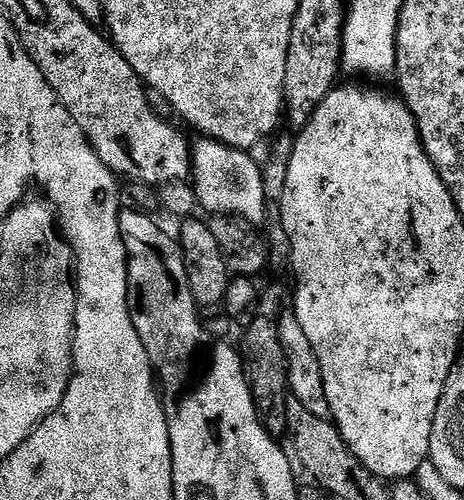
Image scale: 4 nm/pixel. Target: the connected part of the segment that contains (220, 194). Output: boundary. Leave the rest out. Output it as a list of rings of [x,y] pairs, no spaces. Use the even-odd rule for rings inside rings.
[[[200,138],[200,141],[191,145],[192,150],[192,174],[190,183],[196,192],[196,199],[201,209],[205,208],[208,214],[219,214],[222,216],[240,216],[246,222],[257,226],[265,223],[269,200],[264,197],[262,186],[261,165],[256,164],[248,150],[243,148],[232,148],[221,140],[213,138]]]

